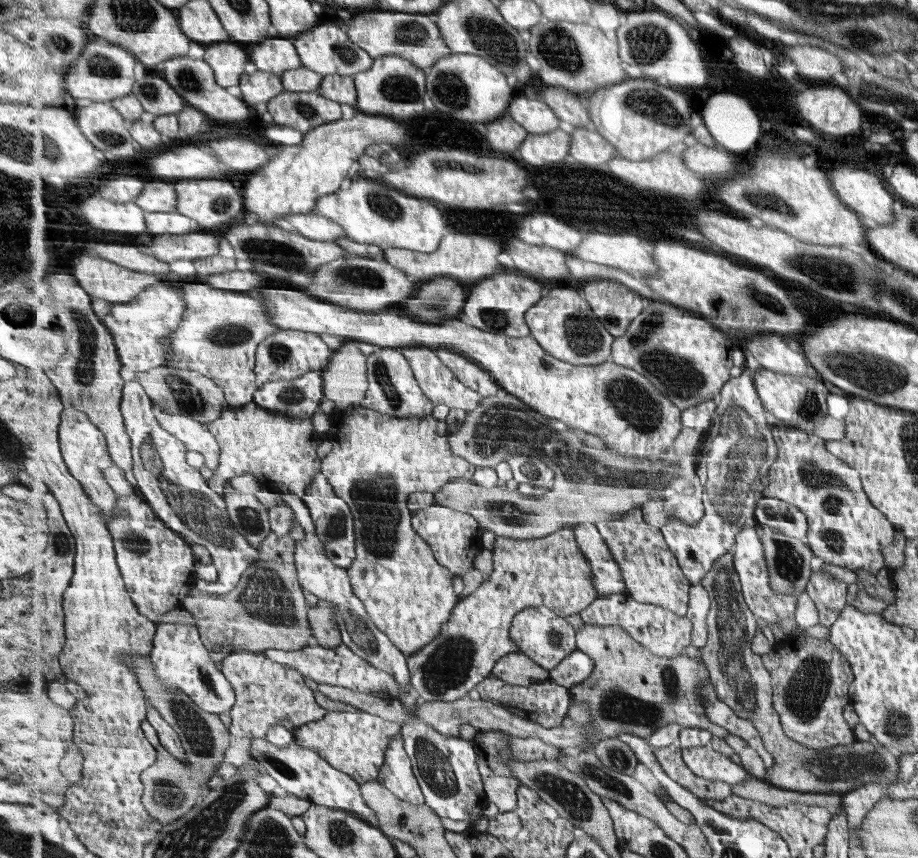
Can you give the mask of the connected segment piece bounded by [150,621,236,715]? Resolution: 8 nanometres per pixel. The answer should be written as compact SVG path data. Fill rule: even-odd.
M185 621L159 624L150 656L155 673L189 695L207 714L230 712L236 704L236 690L213 660L197 625Z

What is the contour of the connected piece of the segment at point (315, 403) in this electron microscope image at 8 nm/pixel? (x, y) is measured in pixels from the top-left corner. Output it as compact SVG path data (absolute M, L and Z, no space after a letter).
M324 371L304 374L294 381L263 383L254 401L272 413L294 418L313 418L325 396Z

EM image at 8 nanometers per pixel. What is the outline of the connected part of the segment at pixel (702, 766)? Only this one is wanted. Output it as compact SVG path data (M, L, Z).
M710 745L683 748L683 758L687 766L697 775L712 781L725 781L732 787L754 778L741 765L732 762Z

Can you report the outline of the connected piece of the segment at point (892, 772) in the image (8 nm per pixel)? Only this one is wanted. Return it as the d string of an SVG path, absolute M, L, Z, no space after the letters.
M734 550L715 562L713 570L701 580L701 584L712 595L712 610L707 618L708 642L698 654L707 664L718 697L736 710L741 718L753 722L767 750L773 754L775 765L766 768L766 776L762 780L783 790L840 794L859 790L877 780L886 794L887 786L895 784L899 774L897 756L893 756L886 747L857 741L850 746L814 750L786 736L780 714L774 706L771 673L765 667L762 655L752 649L758 629L757 616L745 601L740 574L735 570Z

